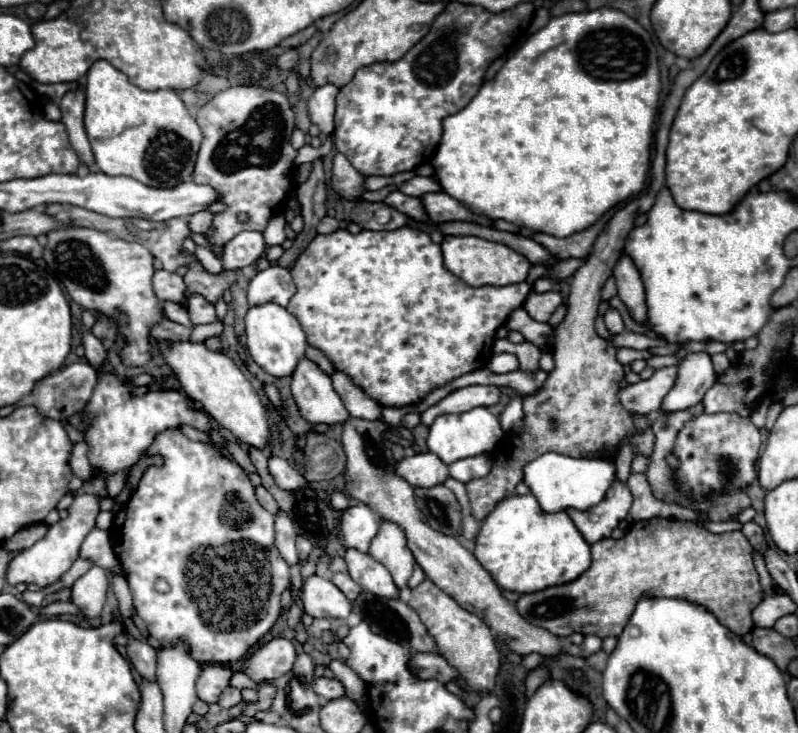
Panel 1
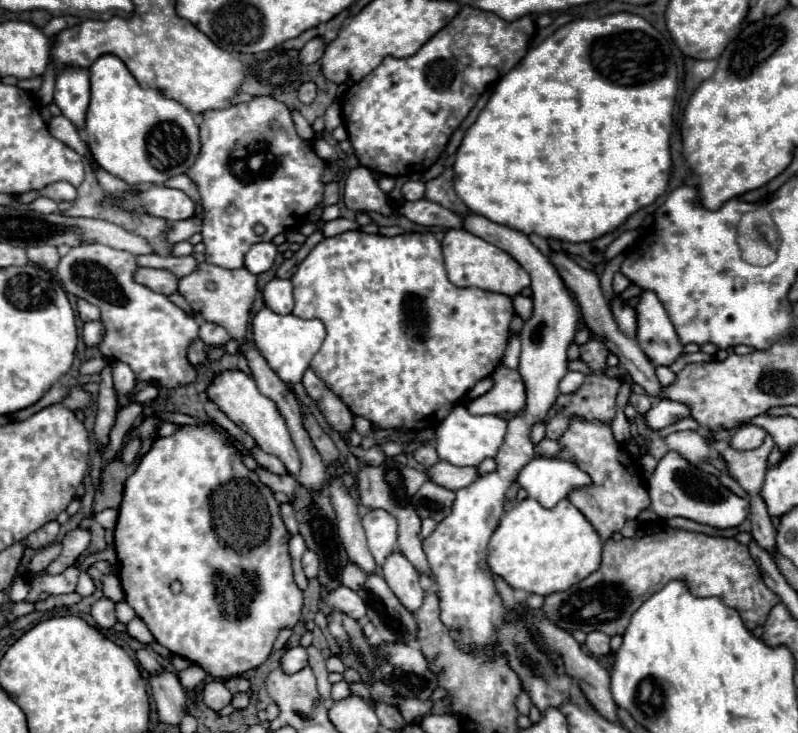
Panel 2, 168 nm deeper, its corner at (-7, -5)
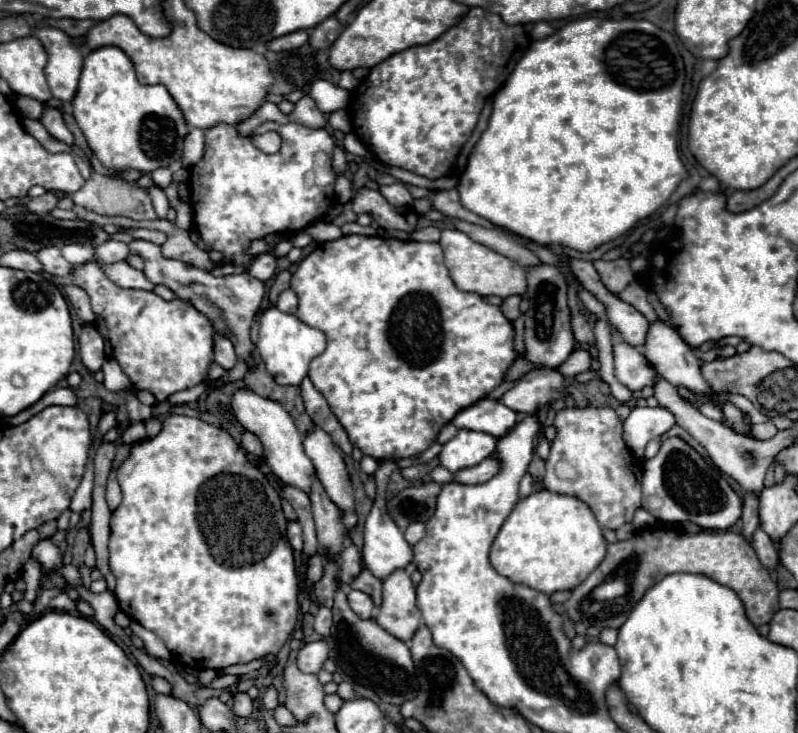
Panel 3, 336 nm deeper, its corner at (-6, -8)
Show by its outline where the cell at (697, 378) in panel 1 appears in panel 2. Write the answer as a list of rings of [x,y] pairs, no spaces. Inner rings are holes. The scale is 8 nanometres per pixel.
[[[659,400],[647,414],[645,414],[645,422],[649,428],[653,430],[661,430],[669,424],[675,424],[683,418],[689,416],[689,408],[685,408],[685,404],[677,404],[675,400]]]

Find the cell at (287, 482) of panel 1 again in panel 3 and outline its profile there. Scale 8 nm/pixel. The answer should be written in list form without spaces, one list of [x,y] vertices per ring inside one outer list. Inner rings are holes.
[[[244,431],[240,443],[242,443],[242,447],[244,447],[250,455],[254,455],[256,459],[262,459],[262,457],[264,457],[264,453],[262,453],[262,443],[260,443],[260,439],[258,439],[254,433]]]

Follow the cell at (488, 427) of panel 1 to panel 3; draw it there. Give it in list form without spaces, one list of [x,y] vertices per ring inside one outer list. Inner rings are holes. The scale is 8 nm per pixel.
[[[460,429],[458,435],[442,447],[438,459],[442,467],[456,473],[460,469],[474,467],[486,457],[494,455],[494,449],[496,449],[496,439],[492,435],[472,429]]]

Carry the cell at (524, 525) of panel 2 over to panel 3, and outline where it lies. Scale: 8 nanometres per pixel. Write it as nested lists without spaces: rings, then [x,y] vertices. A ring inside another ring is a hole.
[[[542,489],[520,499],[512,509],[494,539],[490,563],[510,581],[552,595],[580,585],[600,565],[604,555],[606,539],[592,509],[574,495]]]

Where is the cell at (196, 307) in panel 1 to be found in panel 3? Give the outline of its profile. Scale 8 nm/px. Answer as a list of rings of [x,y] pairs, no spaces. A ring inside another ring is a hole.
[[[216,337],[214,341],[214,361],[222,367],[222,369],[232,369],[238,361],[236,353],[234,353],[234,345],[230,339],[226,337]]]

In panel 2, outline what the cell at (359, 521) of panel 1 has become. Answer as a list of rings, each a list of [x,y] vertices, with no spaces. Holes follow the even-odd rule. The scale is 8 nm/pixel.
[[[369,510],[361,522],[367,534],[367,546],[377,566],[381,566],[387,554],[397,548],[397,522],[385,510]]]

